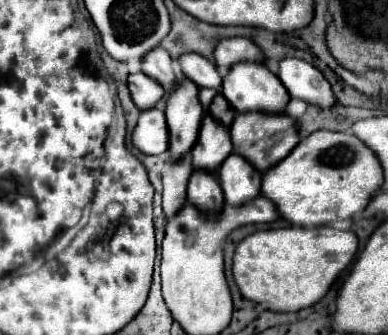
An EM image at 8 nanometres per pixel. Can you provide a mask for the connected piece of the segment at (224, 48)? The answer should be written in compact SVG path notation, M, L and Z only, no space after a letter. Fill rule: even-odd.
M234 36L234 38L224 38L216 44L214 48L214 62L218 66L226 66L230 68L232 64L236 62L242 62L242 60L254 60L254 62L262 62L264 56L260 52L260 48L244 38L244 36Z

